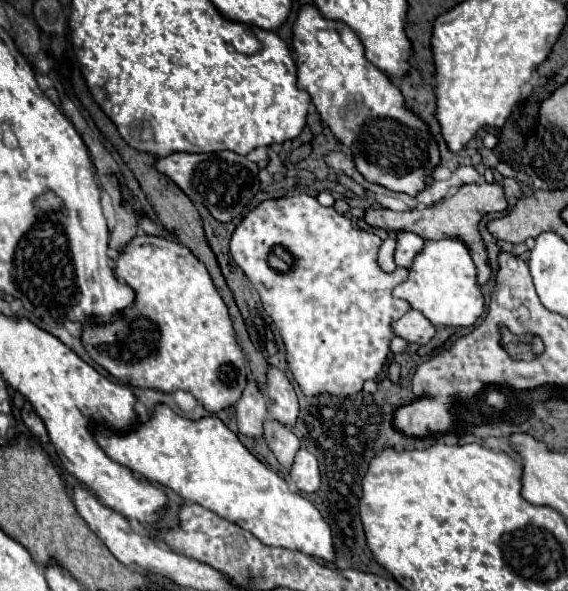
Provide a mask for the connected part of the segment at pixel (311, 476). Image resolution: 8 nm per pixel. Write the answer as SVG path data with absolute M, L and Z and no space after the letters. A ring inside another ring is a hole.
M302 448L296 454L294 466L290 470L290 478L300 492L314 494L320 486L320 468L318 468L318 460L314 458L314 454Z

